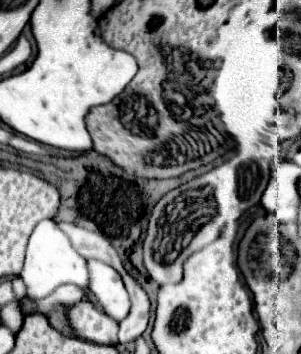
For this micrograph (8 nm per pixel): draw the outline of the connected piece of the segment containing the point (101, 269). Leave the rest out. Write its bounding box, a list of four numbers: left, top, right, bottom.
[86,260,130,322]

